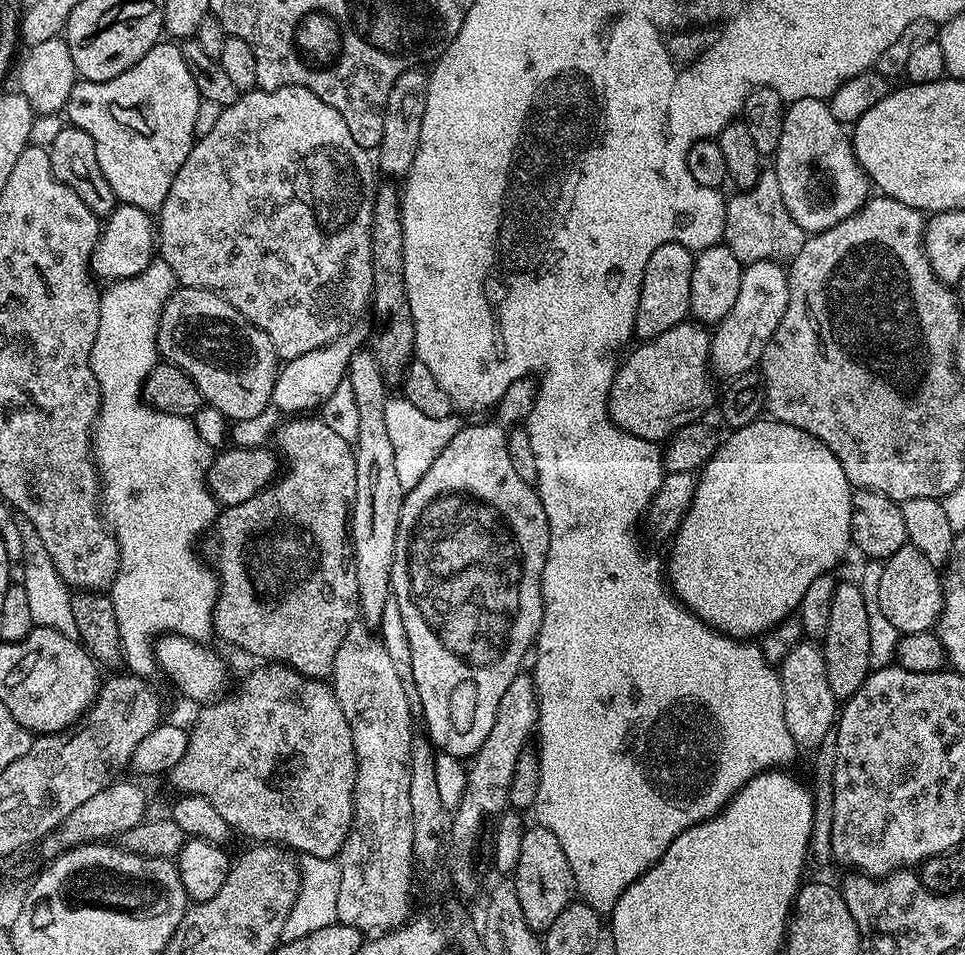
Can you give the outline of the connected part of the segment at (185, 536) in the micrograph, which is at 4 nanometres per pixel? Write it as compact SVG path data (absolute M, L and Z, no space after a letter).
M163 258L153 259L142 274L132 276L128 280L117 280L107 285L108 289L100 292L100 317L98 318L98 338L94 338L94 346L90 354L90 366L94 370L94 378L98 380L100 387L100 415L96 418L96 424L92 431L92 452L93 459L101 479L101 507L107 511L114 510L114 522L112 521L112 530L116 541L119 544L119 566L118 574L110 589L110 597L113 602L114 610L117 614L118 630L120 631L120 648L122 649L122 660L128 663L127 671L131 675L141 678L151 677L154 672L154 638L161 634L175 634L185 636L197 642L207 641L213 635L212 614L216 607L216 599L219 596L219 583L213 579L214 572L211 567L203 568L197 560L192 558L192 552L188 548L180 548L187 540L194 535L204 531L215 521L218 514L218 502L213 498L212 493L207 488L207 467L210 463L210 449L208 445L200 440L200 435L196 432L196 425L189 417L175 416L159 412L157 408L152 408L142 399L142 389L144 380L150 374L150 370L158 363L158 353L156 350L156 335L160 325L160 315L166 306L166 302L176 291L178 281L175 274L170 270L170 266Z

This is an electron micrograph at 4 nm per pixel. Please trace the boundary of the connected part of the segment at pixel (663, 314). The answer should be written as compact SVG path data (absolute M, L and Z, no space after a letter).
M665 241L654 250L652 260L644 267L644 281L640 287L640 301L636 311L635 335L641 341L652 340L658 334L665 332L681 323L689 315L692 303L690 302L690 278L692 277L692 261L694 259L693 249L682 246L678 242Z

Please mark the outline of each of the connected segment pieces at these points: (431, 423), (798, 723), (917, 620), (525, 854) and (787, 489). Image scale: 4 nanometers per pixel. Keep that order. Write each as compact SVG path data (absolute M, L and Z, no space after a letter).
M403 396L391 397L387 404L386 410L383 412L383 418L386 421L386 432L389 435L390 444L394 449L394 468L397 471L399 484L403 486L407 492L421 481L422 474L432 464L434 458L437 457L444 445L450 443L456 432L459 432L462 427L461 420L459 421L457 415L450 415L446 418L431 418L426 414L422 414L422 410L418 406L414 406L412 402L405 399Z
M801 642L790 650L790 654L786 654L786 662L779 664L778 671L782 682L786 730L790 730L794 742L801 749L815 749L838 720L838 701L826 678L824 653L815 643Z
M913 544L902 546L889 560L883 561L884 570L879 579L878 604L887 622L896 626L901 634L927 632L938 624L940 609L944 603L944 585L938 568Z
M532 826L525 831L514 879L522 914L537 934L543 934L550 922L554 922L554 918L558 918L558 914L562 914L562 910L573 903L574 885L570 862L566 862L566 854L562 854L562 846L558 846L558 838L554 838L550 830Z
M761 418L750 426L729 431L727 435L728 437L723 437L716 452L699 469L696 489L688 506L688 512L685 513L684 520L670 540L672 553L669 554L668 560L666 556L666 576L676 599L690 609L699 620L706 622L717 632L724 633L725 636L756 638L778 622L782 622L787 616L793 615L799 609L802 594L806 594L810 582L814 582L814 578L818 578L823 572L832 572L835 564L847 554L848 548L850 552L852 544L850 514L854 489L846 478L838 458L834 458L834 454L821 440L814 439L810 434L794 426L783 424L780 420Z

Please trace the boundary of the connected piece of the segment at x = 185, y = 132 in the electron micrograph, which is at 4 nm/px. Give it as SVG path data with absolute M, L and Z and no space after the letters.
M176 42L155 44L137 64L126 74L118 74L118 78L110 78L110 82L90 82L77 79L70 90L66 120L71 127L86 130L90 138L94 138L94 150L98 150L98 164L102 166L102 174L106 174L106 182L110 182L110 190L114 190L120 204L129 204L149 214L159 213L166 202L166 194L170 194L170 186L182 170L186 158L198 137L196 123L200 106L200 91L192 77L192 71L180 53L180 44Z

